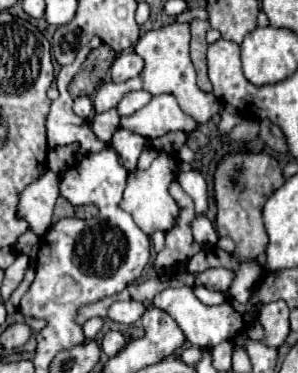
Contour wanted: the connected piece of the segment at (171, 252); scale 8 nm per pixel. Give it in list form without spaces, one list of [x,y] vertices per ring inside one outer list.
[[[171,182],[171,198],[175,198],[179,206],[179,218],[175,218],[175,226],[165,234],[165,248],[157,254],[155,264],[163,268],[171,268],[177,262],[183,262],[189,256],[195,256],[201,246],[193,240],[191,220],[195,216],[195,208],[191,198],[183,192],[179,182]]]

